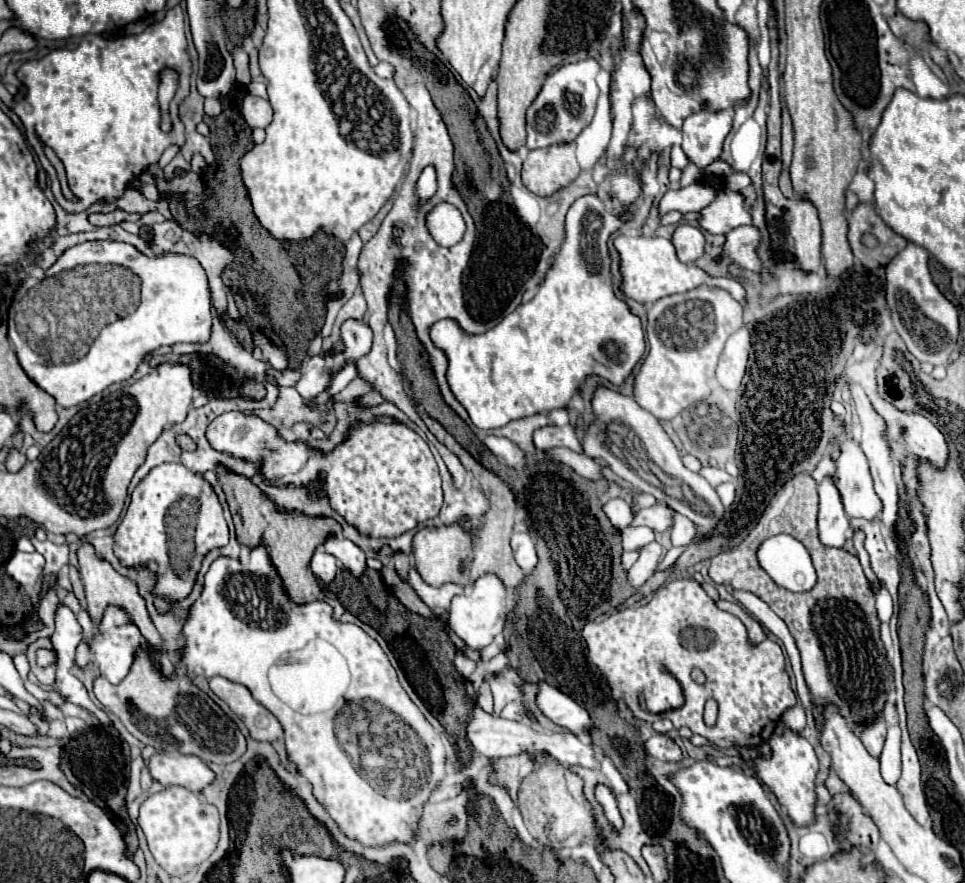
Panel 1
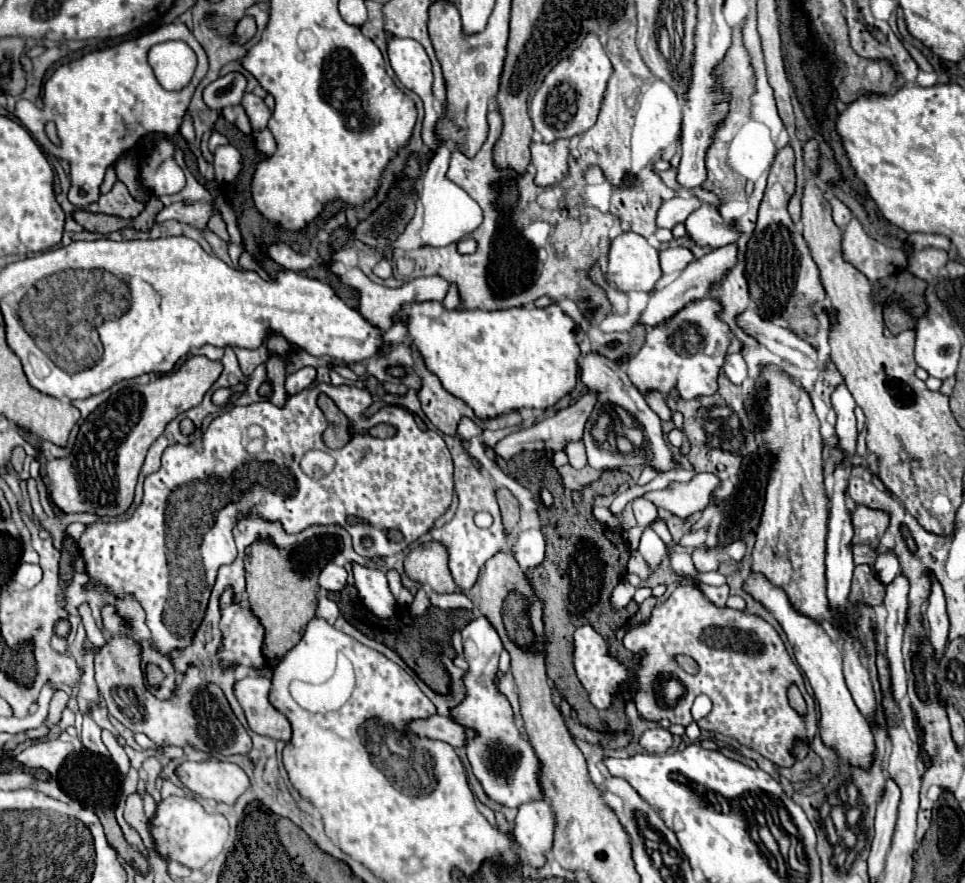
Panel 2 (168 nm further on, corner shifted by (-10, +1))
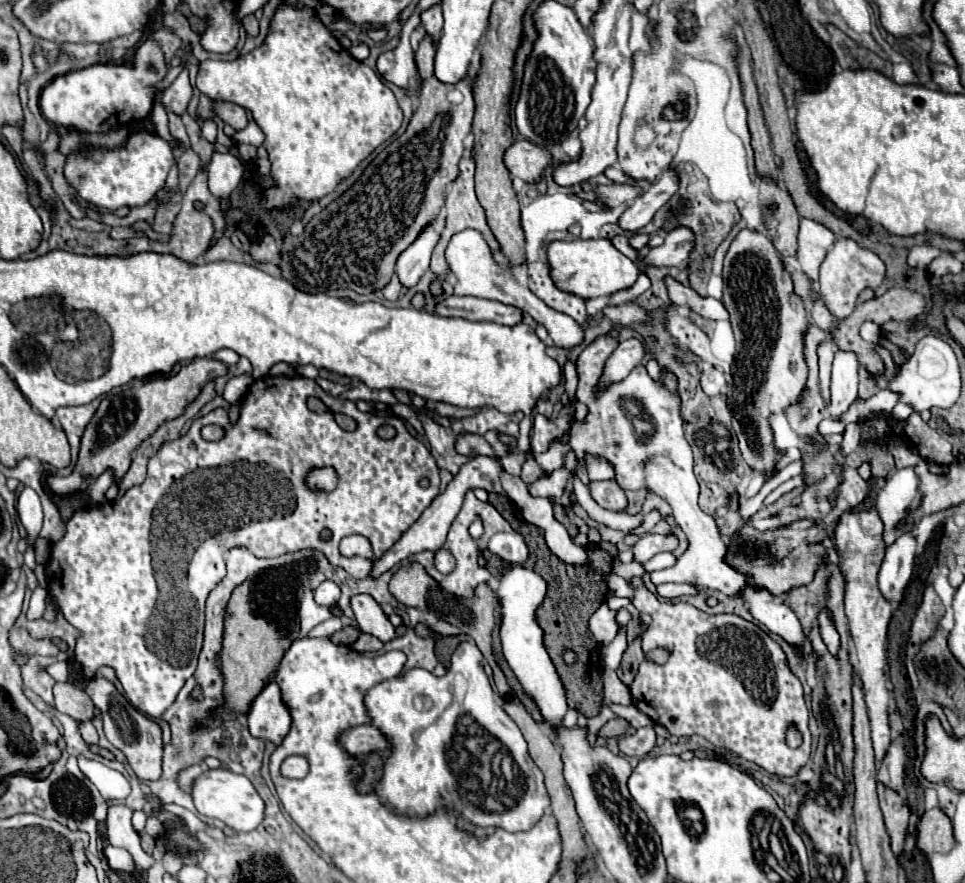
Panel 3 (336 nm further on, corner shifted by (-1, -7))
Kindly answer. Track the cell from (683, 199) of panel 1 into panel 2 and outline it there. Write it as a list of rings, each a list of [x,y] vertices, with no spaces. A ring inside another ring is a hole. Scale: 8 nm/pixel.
[[[693,193],[683,197],[673,197],[665,201],[657,211],[657,227],[673,229],[677,223],[685,221],[697,207],[701,207],[701,199]]]

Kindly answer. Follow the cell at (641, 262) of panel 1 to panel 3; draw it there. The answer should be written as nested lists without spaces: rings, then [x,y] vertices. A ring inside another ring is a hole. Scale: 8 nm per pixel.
[[[572,239],[572,241],[552,241],[546,247],[546,261],[550,265],[550,277],[560,291],[572,293],[582,299],[606,297],[614,291],[634,285],[638,279],[638,269],[634,261],[624,257],[608,239]]]

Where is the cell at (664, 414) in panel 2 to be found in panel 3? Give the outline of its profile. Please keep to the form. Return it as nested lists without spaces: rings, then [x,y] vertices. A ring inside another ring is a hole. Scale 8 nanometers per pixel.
[[[610,331],[608,335],[596,337],[592,343],[588,343],[576,357],[576,371],[580,377],[576,397],[588,405],[588,415],[582,423],[578,421],[574,423],[570,443],[562,445],[560,441],[556,441],[548,449],[550,439],[558,439],[566,431],[572,407],[570,409],[562,407],[556,419],[546,419],[544,415],[536,415],[532,439],[530,439],[530,451],[540,451],[540,453],[530,455],[528,451],[526,457],[534,457],[534,461],[540,465],[544,473],[552,473],[564,465],[564,455],[572,447],[578,459],[582,459],[584,453],[592,453],[606,459],[612,465],[616,479],[624,491],[650,489],[662,499],[666,499],[674,511],[676,523],[688,535],[690,547],[676,561],[674,567],[650,573],[650,581],[656,587],[660,583],[696,581],[724,595],[734,595],[738,591],[744,591],[744,603],[750,605],[754,619],[758,619],[762,625],[766,625],[772,633],[780,635],[788,643],[804,645],[806,639],[794,611],[782,601],[780,605],[776,605],[776,599],[768,591],[752,589],[746,583],[746,579],[742,579],[742,575],[738,575],[732,567],[726,567],[724,563],[726,543],[718,533],[716,521],[714,517],[706,515],[698,507],[700,485],[692,473],[692,447],[684,437],[684,419],[680,415],[680,397],[678,397],[678,377],[672,371],[660,367],[660,379],[652,379],[644,365],[636,365],[632,373],[620,383],[608,383],[604,387],[600,385],[604,363],[618,347],[618,343],[620,343],[620,333]]]

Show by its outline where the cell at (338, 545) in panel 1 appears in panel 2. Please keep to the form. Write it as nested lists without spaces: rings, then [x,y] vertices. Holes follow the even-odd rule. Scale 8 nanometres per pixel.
[[[355,561],[351,565],[353,565],[353,575],[355,575],[355,587],[365,607],[381,619],[391,617],[395,613],[397,601],[393,599],[389,591],[385,573],[381,569],[371,569]]]

